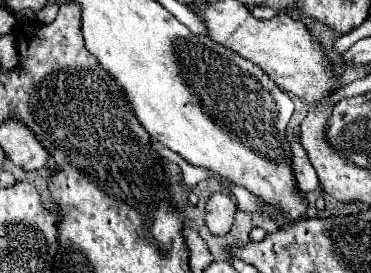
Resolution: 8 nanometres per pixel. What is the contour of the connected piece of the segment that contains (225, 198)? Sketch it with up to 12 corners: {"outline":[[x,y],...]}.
{"outline":[[228,193],[206,199],[206,225],[224,235],[234,223],[236,203]]}

